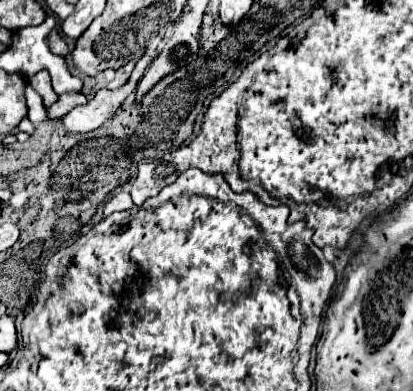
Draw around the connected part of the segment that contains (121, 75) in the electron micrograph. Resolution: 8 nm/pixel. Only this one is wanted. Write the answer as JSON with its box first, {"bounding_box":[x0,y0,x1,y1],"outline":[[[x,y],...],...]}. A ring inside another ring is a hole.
{"bounding_box":[106,61,135,89],"outline":[[[129,61],[129,63],[125,63],[121,69],[117,69],[115,79],[113,79],[113,81],[111,81],[106,88],[117,89],[117,87],[125,85],[125,83],[127,83],[127,79],[129,79],[129,75],[131,75],[131,71],[133,71],[133,67],[135,67],[135,61]]]}

